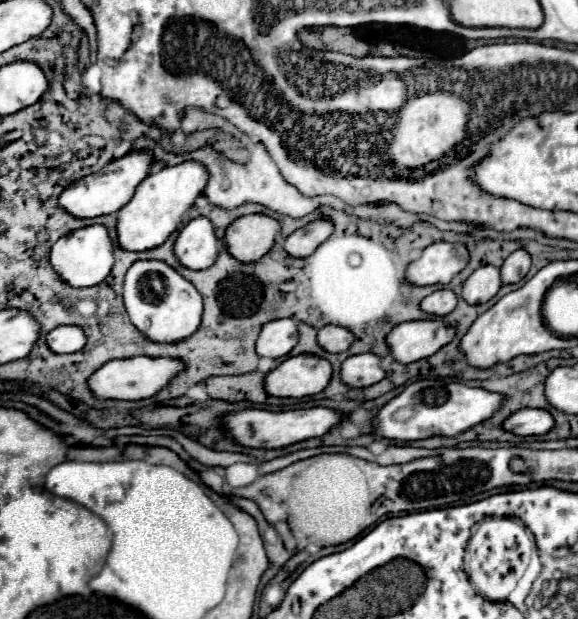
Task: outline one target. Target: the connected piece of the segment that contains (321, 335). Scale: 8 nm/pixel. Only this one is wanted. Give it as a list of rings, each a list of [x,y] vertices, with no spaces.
[[[324,326],[318,330],[318,344],[326,350],[326,352],[344,352],[348,350],[348,346],[354,342],[352,332],[348,332],[342,326]]]

